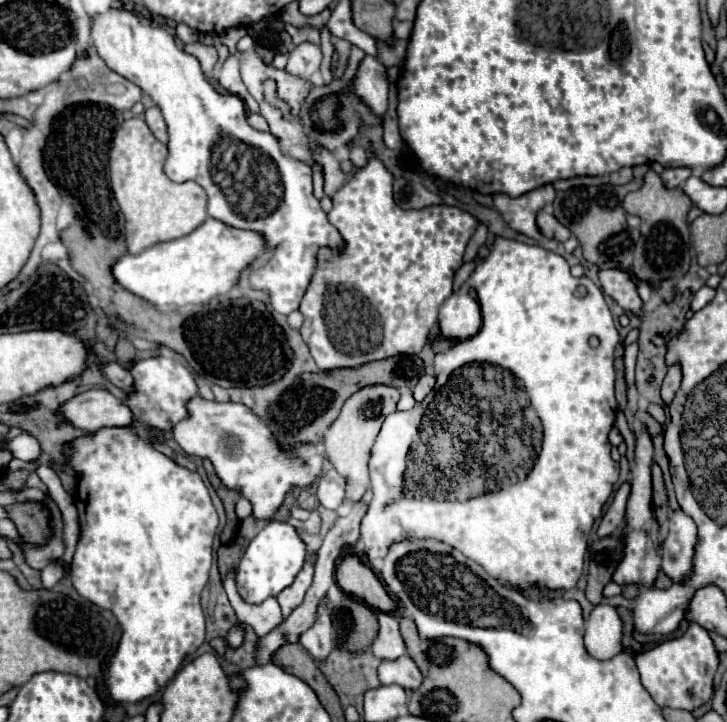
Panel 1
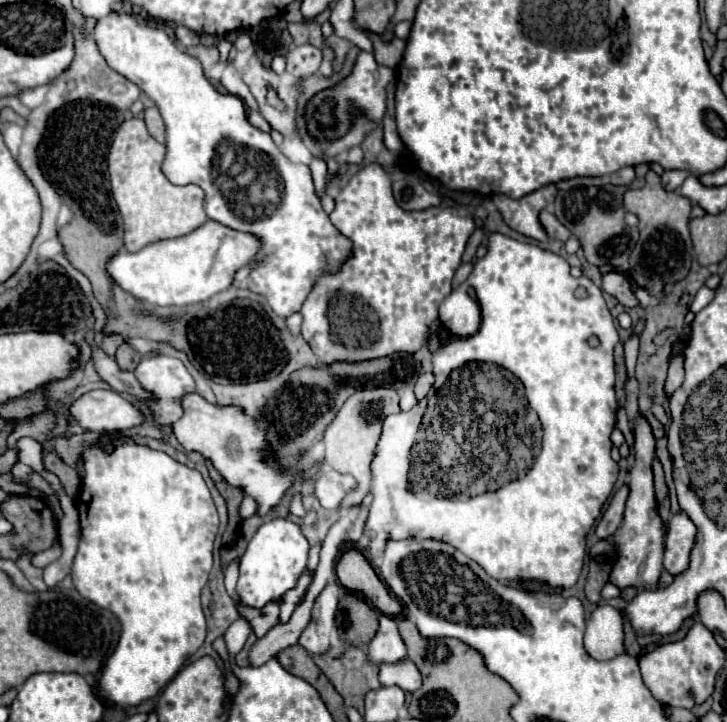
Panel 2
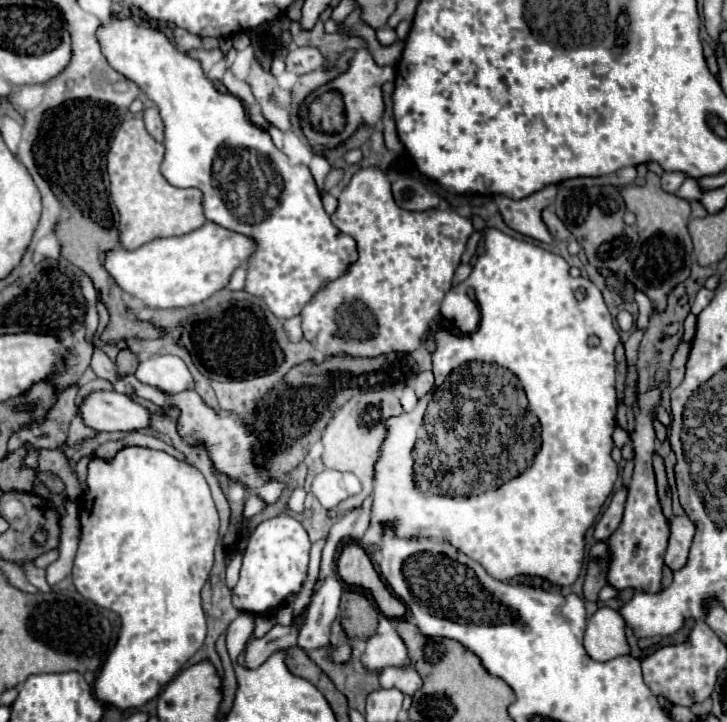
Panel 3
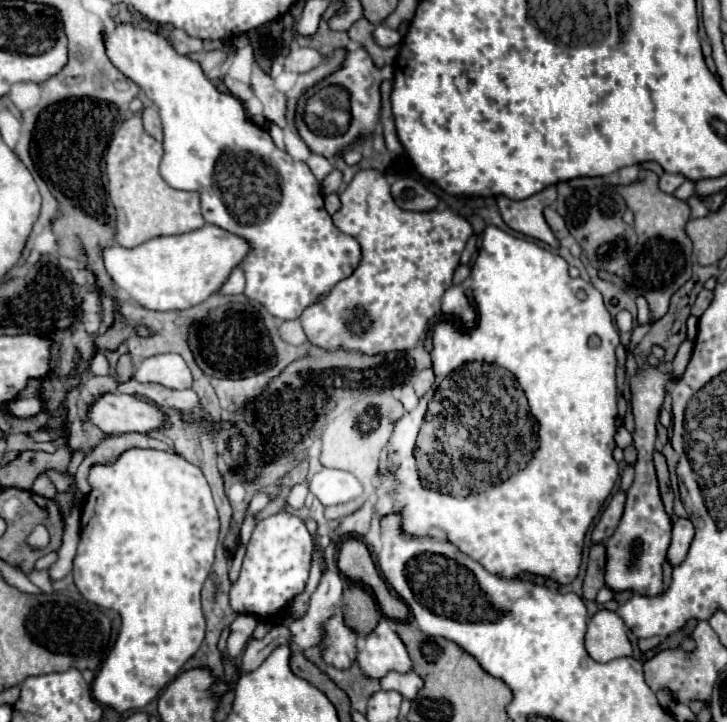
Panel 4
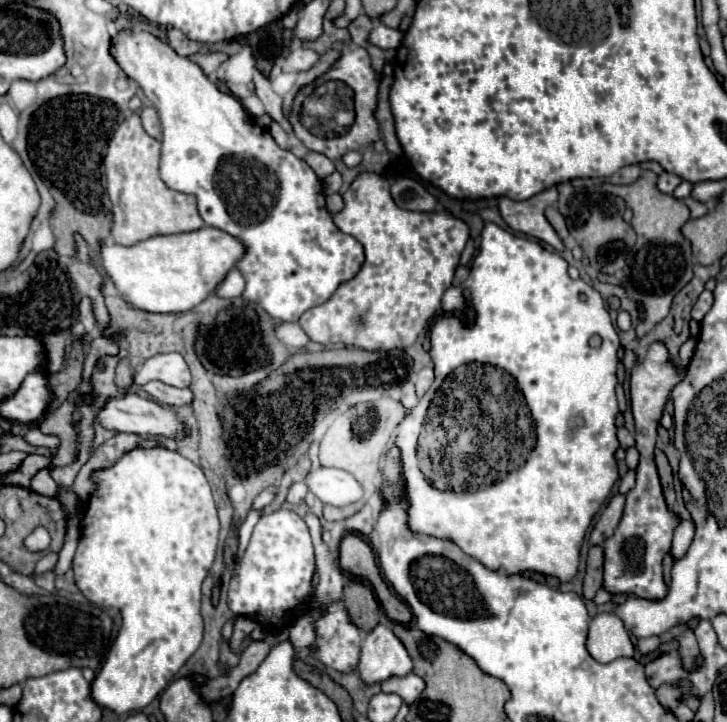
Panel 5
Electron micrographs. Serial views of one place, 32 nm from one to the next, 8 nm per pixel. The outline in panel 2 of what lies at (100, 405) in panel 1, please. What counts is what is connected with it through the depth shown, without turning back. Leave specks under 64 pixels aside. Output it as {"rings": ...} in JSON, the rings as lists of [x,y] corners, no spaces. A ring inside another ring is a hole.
{"rings":[[[92,390],[72,404],[72,416],[90,432],[124,432],[146,422],[144,412],[114,390]]]}

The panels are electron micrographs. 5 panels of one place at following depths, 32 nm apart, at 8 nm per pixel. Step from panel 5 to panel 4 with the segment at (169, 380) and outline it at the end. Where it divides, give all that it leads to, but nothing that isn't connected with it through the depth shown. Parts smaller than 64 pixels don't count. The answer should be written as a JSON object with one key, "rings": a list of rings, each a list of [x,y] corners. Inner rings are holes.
{"rings":[[[158,354],[158,356],[146,358],[136,370],[134,380],[158,382],[176,390],[184,390],[192,386],[190,368],[178,354]]]}

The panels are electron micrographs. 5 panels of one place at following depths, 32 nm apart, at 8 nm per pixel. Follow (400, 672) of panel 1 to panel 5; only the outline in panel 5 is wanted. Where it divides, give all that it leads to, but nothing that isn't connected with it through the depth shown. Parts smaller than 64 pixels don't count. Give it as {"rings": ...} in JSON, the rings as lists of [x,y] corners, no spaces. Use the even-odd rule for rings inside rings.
{"rings":[[[408,674],[408,676],[402,676],[402,678],[390,678],[386,682],[382,682],[382,692],[388,692],[388,694],[398,694],[408,706],[416,702],[416,698],[420,696],[420,692],[424,690],[426,682],[416,676],[416,674]]]}

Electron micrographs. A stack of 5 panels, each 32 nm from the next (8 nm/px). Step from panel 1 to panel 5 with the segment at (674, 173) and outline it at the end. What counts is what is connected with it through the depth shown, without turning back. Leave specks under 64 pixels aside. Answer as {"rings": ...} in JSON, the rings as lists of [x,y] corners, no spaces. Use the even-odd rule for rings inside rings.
{"rings":[[[662,172],[660,176],[658,176],[658,190],[662,192],[662,194],[672,194],[674,192],[674,188],[680,184],[682,180],[678,178],[678,176],[674,176],[674,174],[668,174],[668,172]]]}

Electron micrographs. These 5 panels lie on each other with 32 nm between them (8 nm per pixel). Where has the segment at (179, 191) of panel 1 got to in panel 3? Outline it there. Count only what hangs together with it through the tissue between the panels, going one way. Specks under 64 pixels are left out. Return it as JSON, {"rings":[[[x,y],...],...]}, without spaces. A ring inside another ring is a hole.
{"rings":[[[132,116],[124,120],[110,144],[110,152],[106,156],[108,176],[110,176],[110,196],[120,214],[120,244],[126,250],[136,250],[142,244],[168,238],[182,236],[200,226],[204,226],[206,218],[202,212],[202,194],[196,188],[174,188],[160,174],[160,162],[164,156],[164,146],[156,142],[146,130],[140,116]]]}

